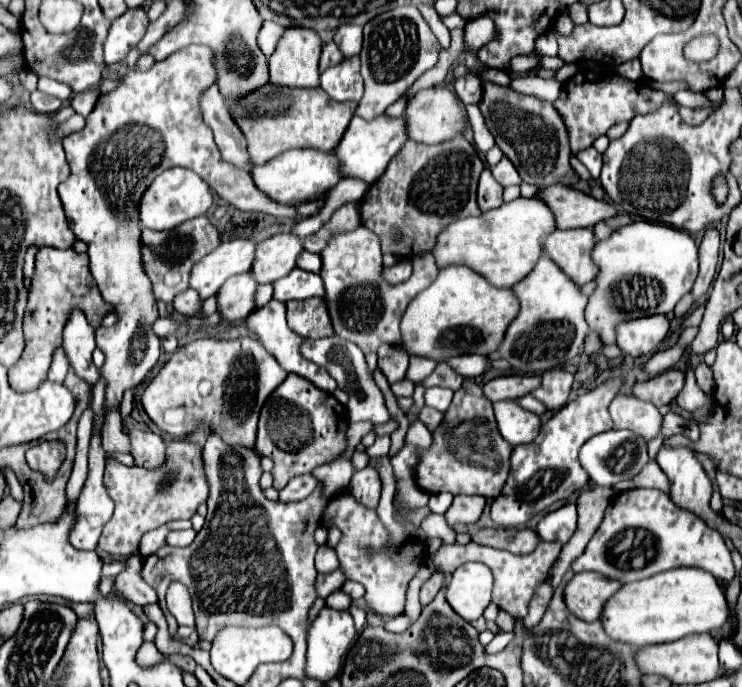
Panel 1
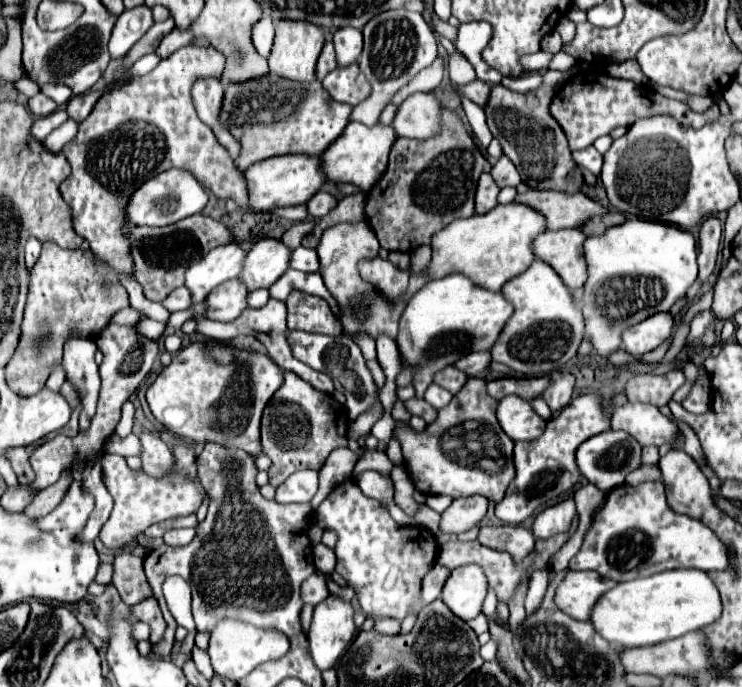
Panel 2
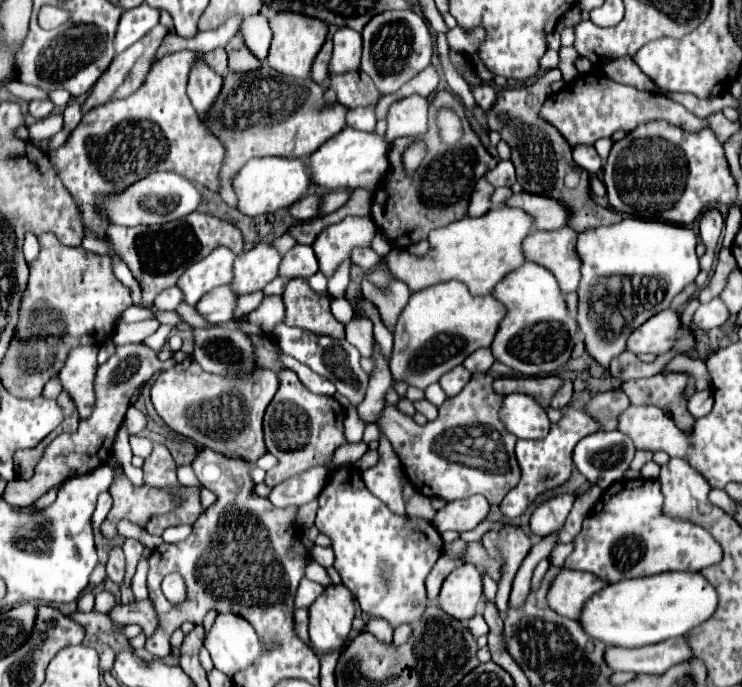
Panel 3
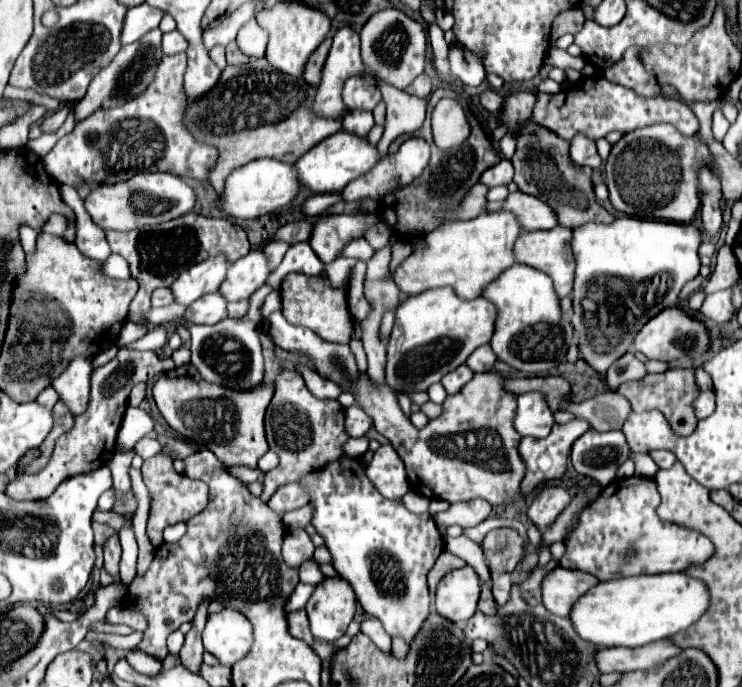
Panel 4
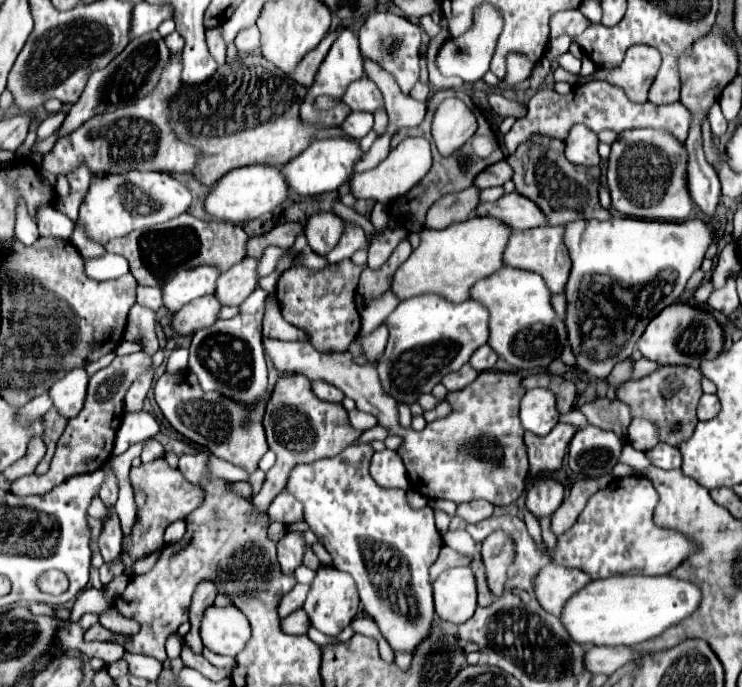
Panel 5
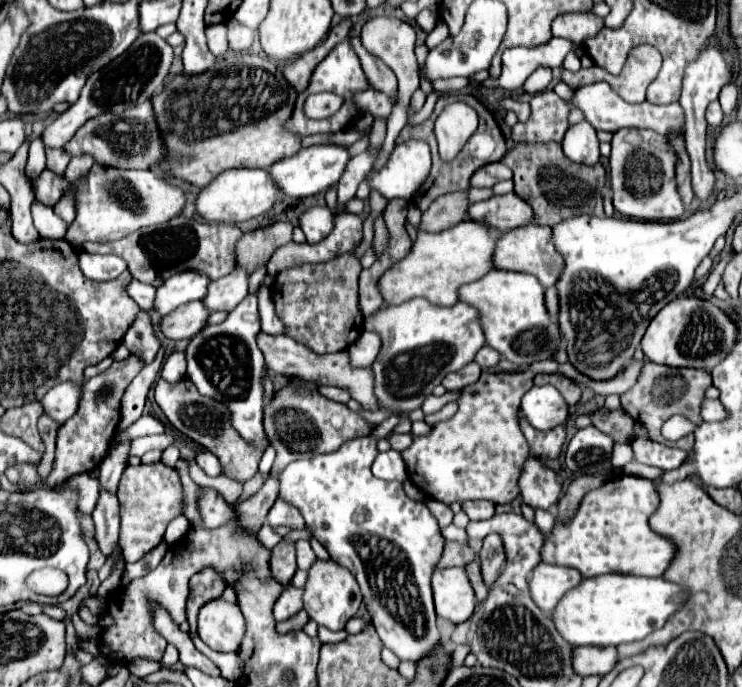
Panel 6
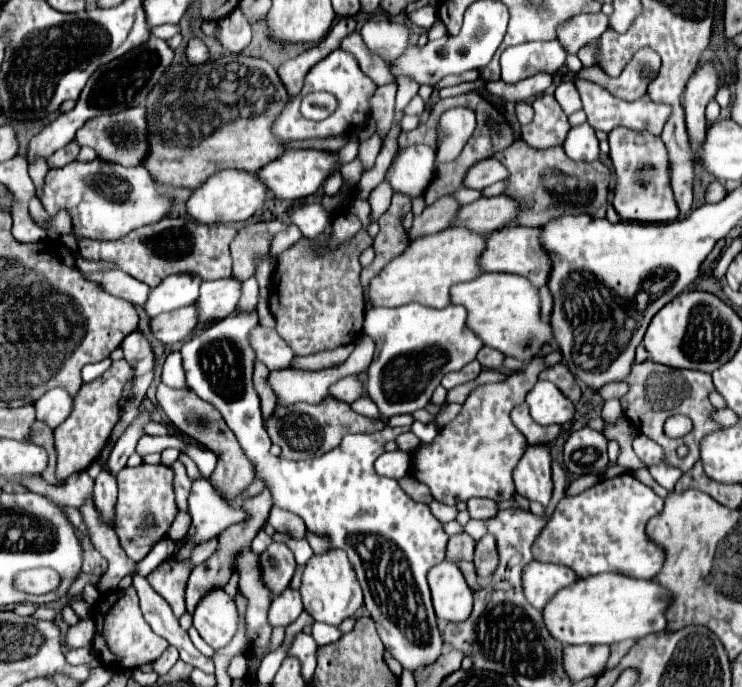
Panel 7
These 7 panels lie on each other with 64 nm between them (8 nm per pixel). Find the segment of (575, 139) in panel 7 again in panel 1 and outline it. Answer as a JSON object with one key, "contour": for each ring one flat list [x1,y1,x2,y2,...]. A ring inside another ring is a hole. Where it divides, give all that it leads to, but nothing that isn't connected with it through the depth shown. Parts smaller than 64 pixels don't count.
{"contour":[[590,146,590,148,582,150,582,152,578,152,576,156,588,168,590,176,596,180,600,176,600,168,602,168,602,154,594,146]]}

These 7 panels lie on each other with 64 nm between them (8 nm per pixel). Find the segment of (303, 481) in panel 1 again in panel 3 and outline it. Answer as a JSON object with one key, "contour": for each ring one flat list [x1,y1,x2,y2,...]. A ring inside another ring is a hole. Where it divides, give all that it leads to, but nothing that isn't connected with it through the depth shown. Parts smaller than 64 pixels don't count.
{"contour":[[324,466,310,468,298,476,292,476,290,480,284,480,282,484,278,484,268,498,276,508,304,506,320,494,326,478,328,478,328,472]]}

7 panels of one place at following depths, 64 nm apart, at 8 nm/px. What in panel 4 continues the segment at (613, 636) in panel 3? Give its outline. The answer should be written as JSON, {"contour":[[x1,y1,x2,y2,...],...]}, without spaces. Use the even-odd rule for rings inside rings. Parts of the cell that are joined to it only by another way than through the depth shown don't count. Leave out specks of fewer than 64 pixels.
{"contour":[[682,572,632,576,600,582,576,608,570,620,576,624,580,638,602,646,644,646,662,638,670,638,696,624,710,608,708,586]]}

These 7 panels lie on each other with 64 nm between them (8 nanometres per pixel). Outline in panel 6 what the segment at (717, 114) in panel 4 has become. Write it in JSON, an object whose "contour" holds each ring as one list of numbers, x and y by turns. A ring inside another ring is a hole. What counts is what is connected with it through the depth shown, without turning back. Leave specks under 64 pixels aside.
{"contour":[[718,100,711,102,706,110,706,120,713,129,720,128,723,121,723,111]]}

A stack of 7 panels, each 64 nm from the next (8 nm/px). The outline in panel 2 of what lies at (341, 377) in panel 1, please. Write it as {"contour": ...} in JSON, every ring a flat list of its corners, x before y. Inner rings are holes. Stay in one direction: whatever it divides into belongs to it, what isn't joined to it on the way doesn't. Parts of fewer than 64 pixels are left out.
{"contour":[[288,330,288,342,298,360,316,368,318,372,328,374,334,380,336,390,340,390,346,396,346,408,350,420,356,420,360,414,364,414,364,410,370,410,378,402,378,388,366,366,360,346,354,340,350,340,348,336,320,336,320,334]]}

